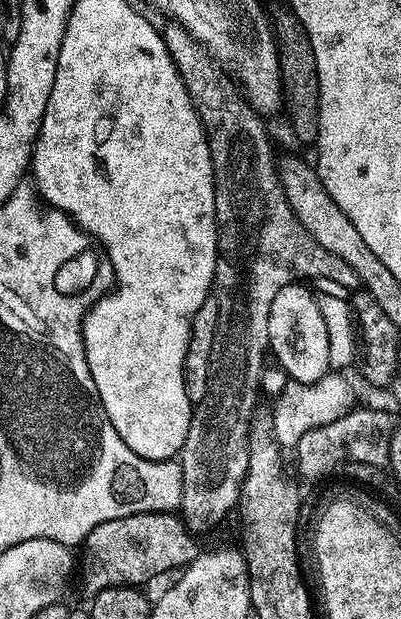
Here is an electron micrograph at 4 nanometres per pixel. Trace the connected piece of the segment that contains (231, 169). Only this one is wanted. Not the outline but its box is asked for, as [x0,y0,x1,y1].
[163,23,361,535]

